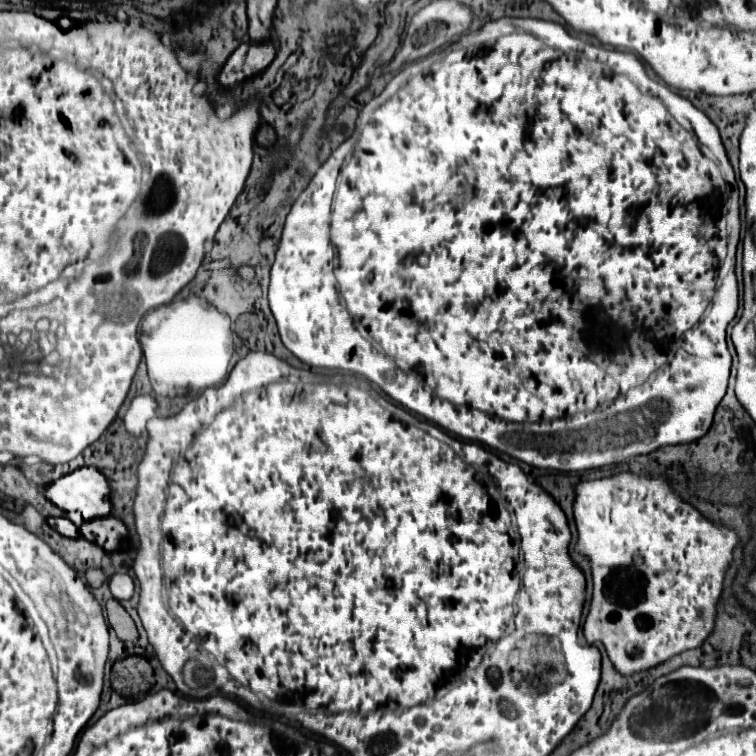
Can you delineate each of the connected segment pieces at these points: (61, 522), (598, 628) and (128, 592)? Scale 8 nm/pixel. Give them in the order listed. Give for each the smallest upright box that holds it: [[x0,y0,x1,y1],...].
[[46,518,80,538],[574,472,736,674],[108,574,134,600]]

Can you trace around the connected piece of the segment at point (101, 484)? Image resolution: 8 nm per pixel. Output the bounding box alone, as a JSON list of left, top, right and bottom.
[42,468,108,520]

